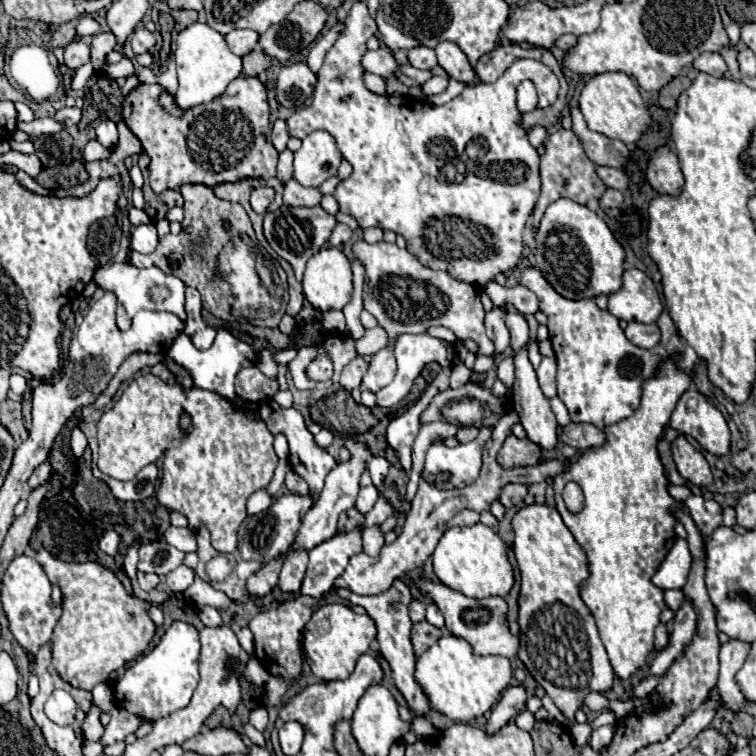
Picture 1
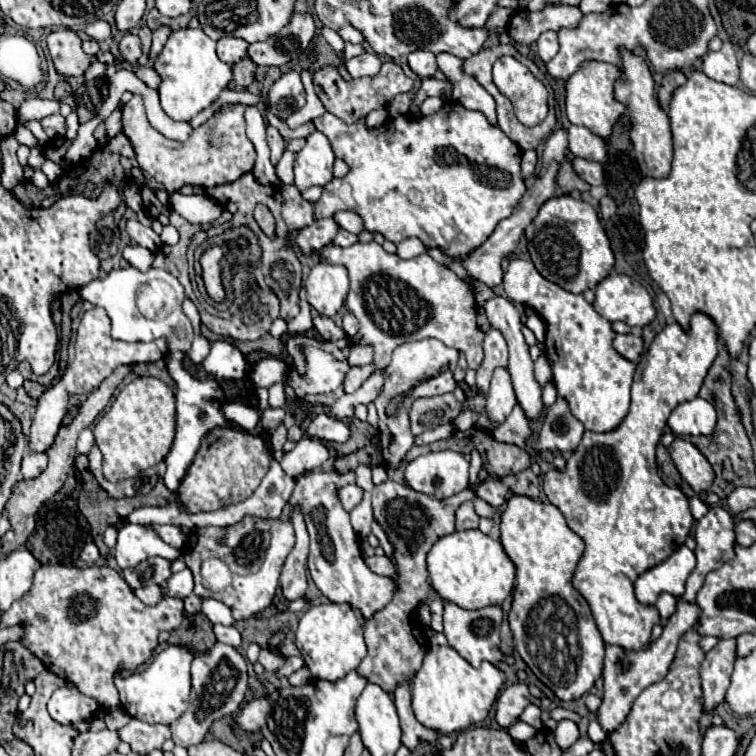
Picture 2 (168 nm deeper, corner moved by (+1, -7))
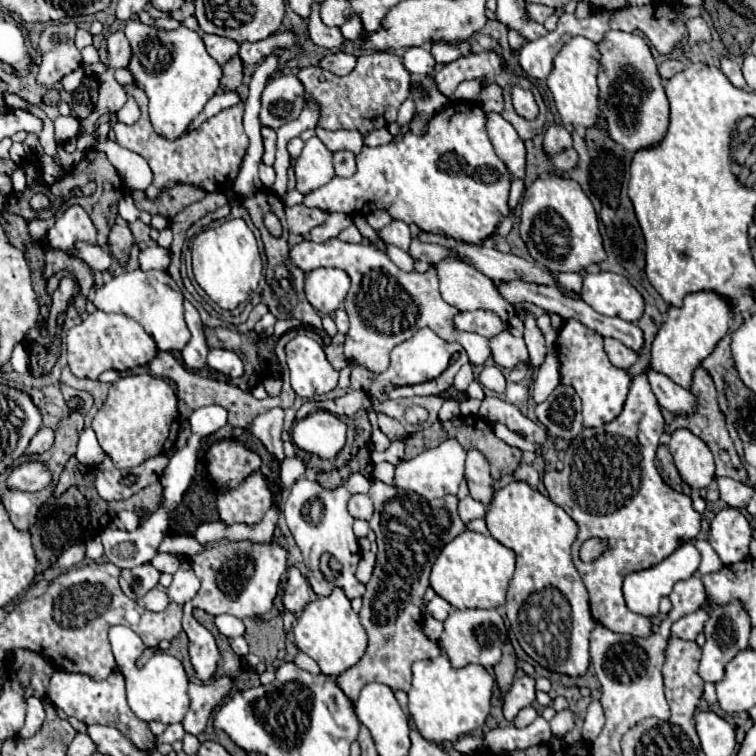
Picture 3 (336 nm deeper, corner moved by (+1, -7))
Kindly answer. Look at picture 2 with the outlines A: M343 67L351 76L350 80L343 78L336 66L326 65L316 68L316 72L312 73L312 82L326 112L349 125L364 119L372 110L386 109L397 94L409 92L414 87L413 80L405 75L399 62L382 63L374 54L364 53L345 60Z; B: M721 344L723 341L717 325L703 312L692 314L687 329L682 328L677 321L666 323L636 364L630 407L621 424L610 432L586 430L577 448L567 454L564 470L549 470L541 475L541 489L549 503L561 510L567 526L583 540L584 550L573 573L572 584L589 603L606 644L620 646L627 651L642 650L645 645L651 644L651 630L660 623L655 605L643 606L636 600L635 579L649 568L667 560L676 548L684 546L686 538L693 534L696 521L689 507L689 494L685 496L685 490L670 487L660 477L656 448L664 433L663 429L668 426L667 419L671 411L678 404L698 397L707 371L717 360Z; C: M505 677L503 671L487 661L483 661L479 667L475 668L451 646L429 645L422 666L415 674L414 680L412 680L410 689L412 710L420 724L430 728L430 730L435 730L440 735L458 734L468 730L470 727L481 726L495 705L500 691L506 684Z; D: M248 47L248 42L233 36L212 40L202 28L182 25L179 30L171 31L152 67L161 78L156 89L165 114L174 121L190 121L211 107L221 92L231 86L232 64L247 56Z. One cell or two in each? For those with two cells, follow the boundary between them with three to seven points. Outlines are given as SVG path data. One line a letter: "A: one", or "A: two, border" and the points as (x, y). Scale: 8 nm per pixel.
A: two, border (382, 63), (378, 71), (373, 75), (363, 75), (351, 79)
B: one
C: one
D: two, border (216, 40), (216, 55), (222, 61), (231, 65)

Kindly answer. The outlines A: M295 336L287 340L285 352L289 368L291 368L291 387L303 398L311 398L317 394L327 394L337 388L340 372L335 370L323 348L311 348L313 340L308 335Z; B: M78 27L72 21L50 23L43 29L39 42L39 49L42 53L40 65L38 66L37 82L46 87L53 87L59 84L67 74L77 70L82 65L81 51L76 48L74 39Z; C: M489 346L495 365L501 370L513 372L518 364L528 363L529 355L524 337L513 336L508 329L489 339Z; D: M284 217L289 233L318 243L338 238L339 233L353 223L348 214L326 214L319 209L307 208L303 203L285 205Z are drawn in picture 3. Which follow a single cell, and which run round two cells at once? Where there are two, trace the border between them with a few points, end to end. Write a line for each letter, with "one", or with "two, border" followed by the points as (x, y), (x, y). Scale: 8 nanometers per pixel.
A: one
B: one
C: one
D: two, border (329, 214), (309, 232), (309, 237)

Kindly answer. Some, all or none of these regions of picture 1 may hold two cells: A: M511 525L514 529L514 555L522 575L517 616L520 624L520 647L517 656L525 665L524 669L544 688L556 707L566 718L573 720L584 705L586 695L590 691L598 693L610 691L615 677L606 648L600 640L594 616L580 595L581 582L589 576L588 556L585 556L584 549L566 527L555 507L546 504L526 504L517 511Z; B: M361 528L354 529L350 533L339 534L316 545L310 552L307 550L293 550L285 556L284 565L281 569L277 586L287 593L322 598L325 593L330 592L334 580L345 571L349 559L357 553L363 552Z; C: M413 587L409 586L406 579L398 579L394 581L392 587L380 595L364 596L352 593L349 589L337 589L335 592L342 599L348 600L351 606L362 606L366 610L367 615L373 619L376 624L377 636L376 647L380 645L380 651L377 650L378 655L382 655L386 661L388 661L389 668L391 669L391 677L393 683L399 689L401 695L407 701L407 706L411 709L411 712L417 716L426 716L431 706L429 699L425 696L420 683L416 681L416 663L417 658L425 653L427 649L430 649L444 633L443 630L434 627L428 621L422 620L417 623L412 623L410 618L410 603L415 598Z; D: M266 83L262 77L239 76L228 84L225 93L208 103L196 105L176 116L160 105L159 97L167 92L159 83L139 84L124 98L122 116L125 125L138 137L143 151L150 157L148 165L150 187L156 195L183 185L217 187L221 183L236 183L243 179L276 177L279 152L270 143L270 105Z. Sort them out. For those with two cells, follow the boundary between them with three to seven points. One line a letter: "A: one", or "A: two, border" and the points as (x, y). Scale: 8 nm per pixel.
A: one
B: two, border (309, 552), (304, 576), (299, 588), (300, 592)
C: two, border (413, 624), (410, 630), (410, 642), (413, 652), (417, 657)
D: one

